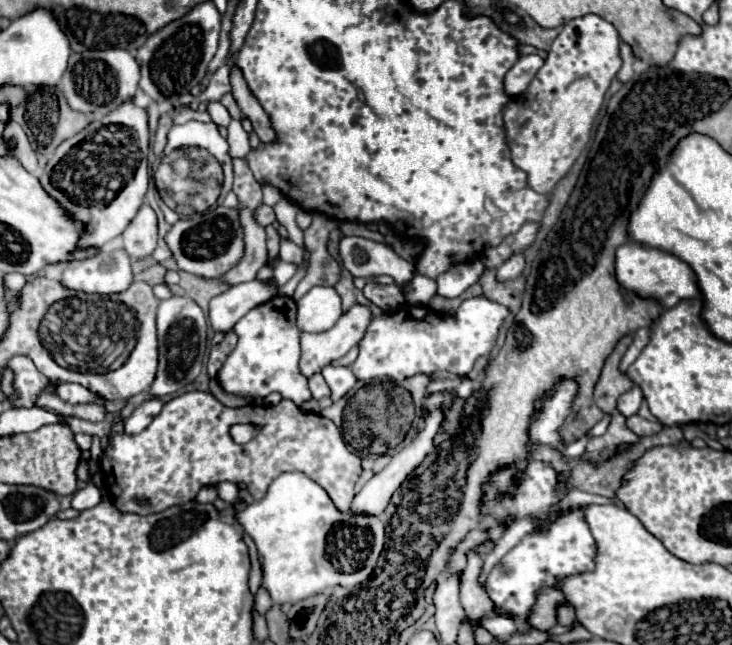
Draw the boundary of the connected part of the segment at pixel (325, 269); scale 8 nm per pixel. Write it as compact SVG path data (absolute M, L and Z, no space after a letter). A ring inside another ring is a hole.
M315 212L313 224L309 226L307 238L305 238L305 244L309 242L309 268L294 292L293 297L296 301L313 286L335 286L341 276L339 264L327 252L327 236L329 236L329 216ZM311 232L313 232L313 238L311 238Z

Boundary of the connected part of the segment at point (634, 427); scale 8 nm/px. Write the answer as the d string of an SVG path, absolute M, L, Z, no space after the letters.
M636 414L630 417L630 422L627 422L627 428L635 432L637 436L651 436L651 434L661 430L661 424L659 422L649 422L649 420Z

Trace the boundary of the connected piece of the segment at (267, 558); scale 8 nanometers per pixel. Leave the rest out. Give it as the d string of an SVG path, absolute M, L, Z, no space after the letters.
M285 472L279 478L275 478L265 498L249 504L235 518L241 524L241 528L255 540L255 546L263 556L265 562L263 586L269 590L271 600L277 604L285 602L293 604L335 586L355 588L363 584L373 574L377 558L385 544L385 526L379 516L361 516L353 514L351 510L339 512L333 500L327 496L327 492L301 472Z

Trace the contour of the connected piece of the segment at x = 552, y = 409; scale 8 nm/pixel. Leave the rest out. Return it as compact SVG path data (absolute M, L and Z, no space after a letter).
M563 380L555 386L553 396L539 402L539 416L531 426L533 440L537 440L539 444L553 446L557 450L565 450L565 446L559 442L557 428L567 418L575 392L577 392L577 384L573 380Z

